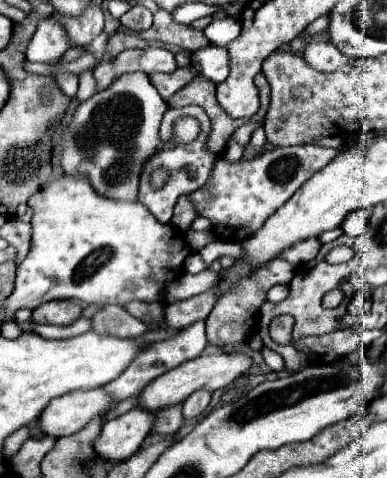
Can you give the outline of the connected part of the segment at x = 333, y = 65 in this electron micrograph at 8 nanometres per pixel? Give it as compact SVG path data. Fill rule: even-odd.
M327 40L309 42L303 58L311 68L319 72L335 72L347 62L347 58L341 56L341 52L337 52L337 48L333 48L333 44L329 44Z

